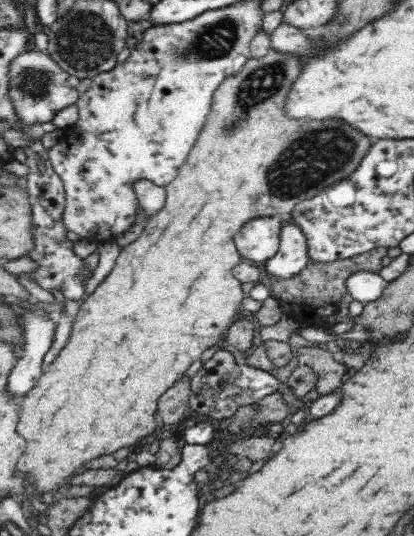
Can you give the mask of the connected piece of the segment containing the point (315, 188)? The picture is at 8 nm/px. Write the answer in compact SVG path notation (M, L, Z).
M271 47L263 58L249 59L239 74L229 76L221 82L221 86L213 94L211 112L209 112L209 116L207 116L207 120L205 120L205 124L197 136L195 146L191 148L191 152L189 152L185 164L181 166L177 178L169 186L165 186L165 190L167 190L165 206L161 208L161 212L157 212L155 216L146 220L144 229L135 242L122 247L119 256L117 256L115 268L111 270L103 282L92 288L92 293L87 295L83 301L80 306L81 310L75 318L67 346L59 352L59 356L53 360L53 364L47 366L47 372L39 378L37 386L25 394L25 398L21 400L21 408L19 408L17 434L27 440L27 450L19 458L17 474L27 476L27 482L29 482L29 486L33 486L35 495L41 496L41 494L57 490L71 476L77 475L78 471L83 471L84 464L87 462L91 462L103 454L113 454L119 448L136 444L137 440L143 439L158 430L160 424L156 414L158 398L167 392L179 378L184 376L183 374L189 366L195 360L200 359L199 357L204 350L215 346L222 338L223 333L228 331L233 318L242 314L241 302L247 295L241 287L242 282L231 274L231 270L245 259L239 254L237 247L233 246L233 242L227 242L227 238L231 238L239 230L239 226L243 226L245 222L249 222L251 219L277 215L291 216L291 212L298 202L313 198L321 190L332 186L334 182L347 178L368 153L372 145L369 138L343 120L327 118L327 120L307 122L307 120L295 120L295 118L287 116L283 106L285 106L287 94L289 94L295 78L299 78L302 69L303 64L301 64L299 56L284 54Z

